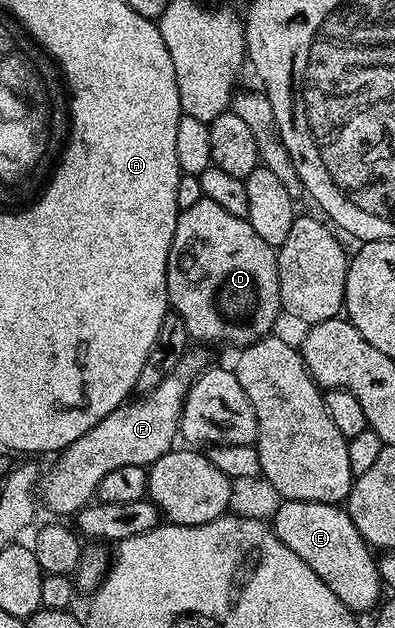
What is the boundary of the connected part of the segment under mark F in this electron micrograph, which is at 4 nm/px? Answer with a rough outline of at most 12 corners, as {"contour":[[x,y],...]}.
{"contour":[[193,349],[149,394],[59,451],[38,498],[75,516],[114,468],[177,445]]}

